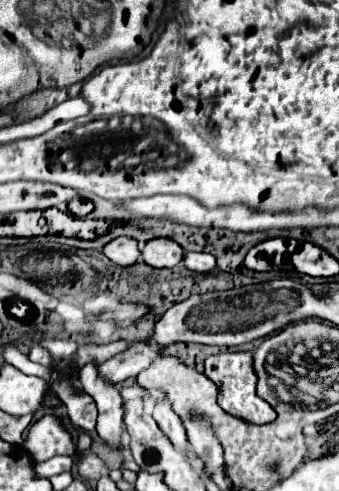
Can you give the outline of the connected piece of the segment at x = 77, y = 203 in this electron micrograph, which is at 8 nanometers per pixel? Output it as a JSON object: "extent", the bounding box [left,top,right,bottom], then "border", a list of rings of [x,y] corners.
{"extent":[68,198,94,218],"border":[[[74,198],[70,204],[68,204],[68,213],[74,214],[74,216],[78,216],[78,218],[82,218],[82,216],[86,216],[86,214],[90,214],[92,212],[92,208],[94,208],[94,204],[90,202],[90,200],[82,200],[82,198]]]}

